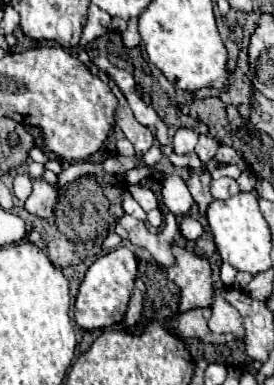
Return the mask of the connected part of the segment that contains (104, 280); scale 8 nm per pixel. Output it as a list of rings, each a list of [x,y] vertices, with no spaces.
[[[124,245],[112,249],[104,257],[96,259],[88,267],[88,271],[80,283],[78,295],[76,295],[76,303],[74,303],[76,325],[86,329],[86,331],[92,331],[92,329],[104,329],[104,327],[110,327],[114,323],[120,323],[126,315],[128,299],[130,299],[136,275],[138,275],[136,255]]]

